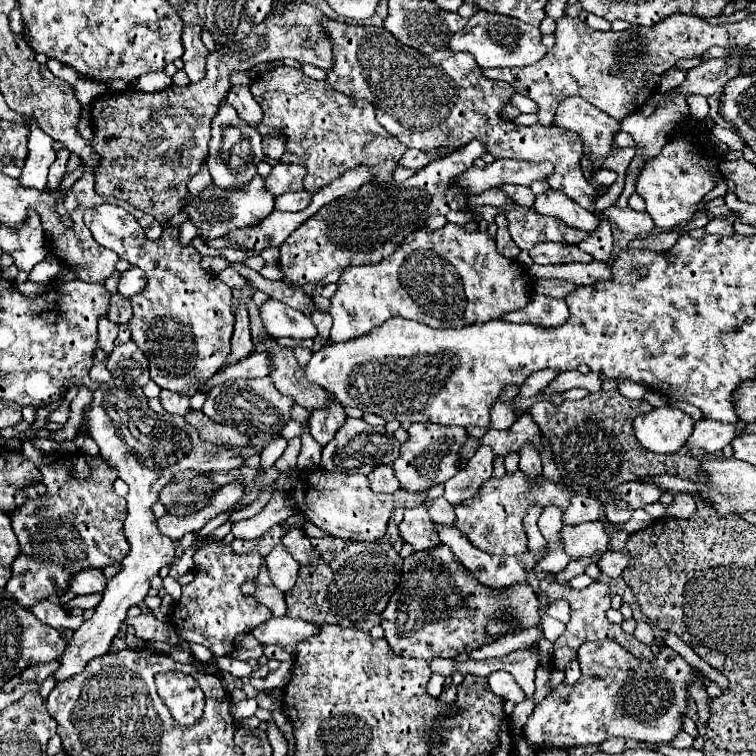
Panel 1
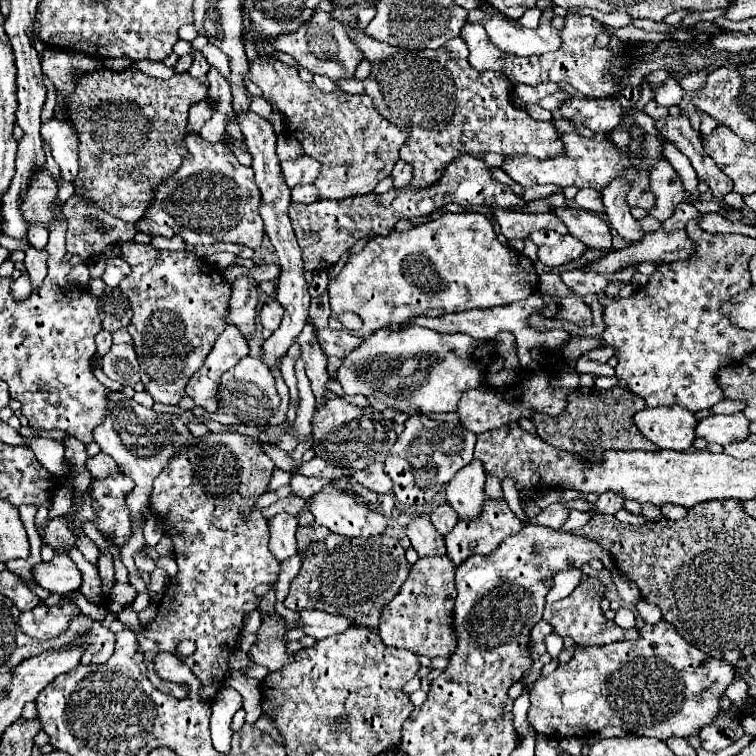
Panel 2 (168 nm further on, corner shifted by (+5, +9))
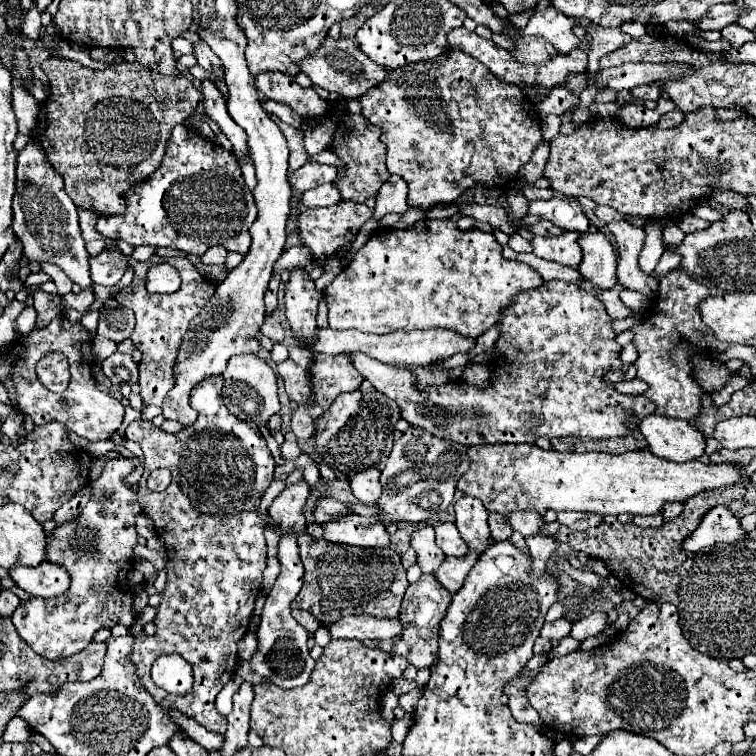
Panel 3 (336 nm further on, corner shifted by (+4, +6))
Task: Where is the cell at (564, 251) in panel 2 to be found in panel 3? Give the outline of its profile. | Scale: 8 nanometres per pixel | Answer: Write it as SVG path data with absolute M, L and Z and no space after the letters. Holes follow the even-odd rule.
M566 231L560 237L538 237L536 235L532 239L534 255L576 269L582 259L582 249L578 245L578 237L580 237L580 233L576 233L576 231Z

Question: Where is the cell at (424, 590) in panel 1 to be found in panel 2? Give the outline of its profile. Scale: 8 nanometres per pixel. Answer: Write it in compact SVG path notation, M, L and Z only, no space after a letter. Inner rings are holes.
M449 556L419 558L401 586L399 594L385 606L379 622L379 636L383 644L393 648L405 648L417 656L451 656L457 648L457 636L453 630L455 610L455 582Z

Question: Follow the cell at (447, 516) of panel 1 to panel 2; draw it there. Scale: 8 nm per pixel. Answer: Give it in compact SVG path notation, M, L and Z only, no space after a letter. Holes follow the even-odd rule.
M443 502L431 510L431 522L437 528L437 532L443 536L457 524L457 520L459 520L457 514L453 514L453 508L447 502Z

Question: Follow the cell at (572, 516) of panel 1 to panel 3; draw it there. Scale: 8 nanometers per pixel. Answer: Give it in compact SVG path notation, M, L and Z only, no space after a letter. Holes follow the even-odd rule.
M518 511L518 513L510 513L504 517L508 521L508 525L512 527L512 531L518 531L520 535L528 537L528 535L534 535L538 533L544 523L542 523L542 517L538 513L532 513L532 511Z

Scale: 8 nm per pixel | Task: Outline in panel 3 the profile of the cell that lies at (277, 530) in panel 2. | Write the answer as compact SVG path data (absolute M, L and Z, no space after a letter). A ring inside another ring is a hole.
M302 479L300 483L294 485L286 485L284 491L270 503L268 513L274 517L274 521L280 525L282 533L292 533L304 531L304 523L306 517L302 513L306 499L310 495L310 485Z

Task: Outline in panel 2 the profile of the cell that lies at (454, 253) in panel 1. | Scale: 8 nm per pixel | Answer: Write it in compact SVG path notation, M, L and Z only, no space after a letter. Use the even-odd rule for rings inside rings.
M447 212L437 220L415 226L407 232L391 232L389 236L371 238L359 254L351 254L339 276L327 288L331 302L329 328L343 330L343 324L337 318L343 312L351 310L363 320L363 328L355 334L365 338L383 326L405 324L417 316L443 316L449 312L519 302L531 296L537 290L537 284L539 276L535 272L533 262L521 252L515 252L513 248L503 246L497 240L489 216L477 212Z

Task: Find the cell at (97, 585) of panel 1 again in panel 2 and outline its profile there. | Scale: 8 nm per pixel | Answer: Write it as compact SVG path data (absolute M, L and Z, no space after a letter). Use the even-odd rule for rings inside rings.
M55 554L51 562L41 562L33 568L33 576L39 586L51 594L67 594L81 586L81 572L67 554Z

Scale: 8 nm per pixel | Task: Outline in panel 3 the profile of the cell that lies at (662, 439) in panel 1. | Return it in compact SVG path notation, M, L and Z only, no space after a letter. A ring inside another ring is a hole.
M650 415L640 423L640 431L648 443L648 449L656 457L686 463L704 455L704 435L688 421Z

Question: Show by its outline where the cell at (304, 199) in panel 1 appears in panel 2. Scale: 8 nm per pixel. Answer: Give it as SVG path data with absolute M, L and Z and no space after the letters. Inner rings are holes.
M309 184L309 186L295 186L295 188L291 188L291 200L293 202L311 204L311 202L319 200L319 194L317 194L317 188L313 184Z

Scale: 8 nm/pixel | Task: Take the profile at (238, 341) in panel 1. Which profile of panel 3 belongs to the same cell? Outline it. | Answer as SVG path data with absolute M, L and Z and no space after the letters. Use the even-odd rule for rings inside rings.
M216 375L202 381L192 391L190 405L192 409L198 411L198 419L192 427L182 429L180 433L174 433L174 435L162 433L158 427L154 427L148 421L134 421L126 429L126 437L130 441L140 443L144 451L144 459L142 459L144 475L136 491L138 503L142 511L154 519L156 533L162 537L162 543L166 547L166 555L170 561L166 563L166 575L168 575L166 589L160 595L162 601L160 601L158 615L154 619L158 633L154 637L148 637L144 633L138 635L132 645L130 661L134 663L138 679L142 679L144 689L152 693L154 701L158 701L162 707L180 709L184 715L194 717L200 725L204 725L212 733L226 733L226 717L218 713L214 699L234 675L236 661L238 661L236 643L244 637L250 625L254 601L262 585L262 571L266 569L264 525L260 523L256 507L260 505L264 491L272 483L272 473L276 467L264 437L258 433L258 427L240 421L226 409L222 401L222 385L224 385L224 379ZM158 467L166 467L172 471L172 483L162 493L148 491L146 487L148 475ZM170 653L176 653L190 663L192 675L194 675L192 693L168 695L168 693L162 693L160 687L152 683L150 679L152 663L160 655L170 655Z

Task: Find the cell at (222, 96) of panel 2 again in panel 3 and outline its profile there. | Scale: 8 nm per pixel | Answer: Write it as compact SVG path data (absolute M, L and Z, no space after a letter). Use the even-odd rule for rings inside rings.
M196 41L196 43L192 43L192 47L194 47L194 57L196 57L196 61L198 61L198 65L200 67L204 67L204 69L208 69L212 75L216 75L218 79L222 79L224 77L224 69L222 69L222 63L220 63L220 59L214 55L214 51L210 49L210 45L206 45L206 41Z

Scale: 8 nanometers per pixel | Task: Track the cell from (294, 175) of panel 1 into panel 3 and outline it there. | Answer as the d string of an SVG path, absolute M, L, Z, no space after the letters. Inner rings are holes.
M306 163L302 165L298 171L294 171L288 181L292 185L292 189L296 189L298 193L304 193L308 189L314 189L318 185L324 183L332 183L338 175L338 169L332 165L320 165L320 163Z

